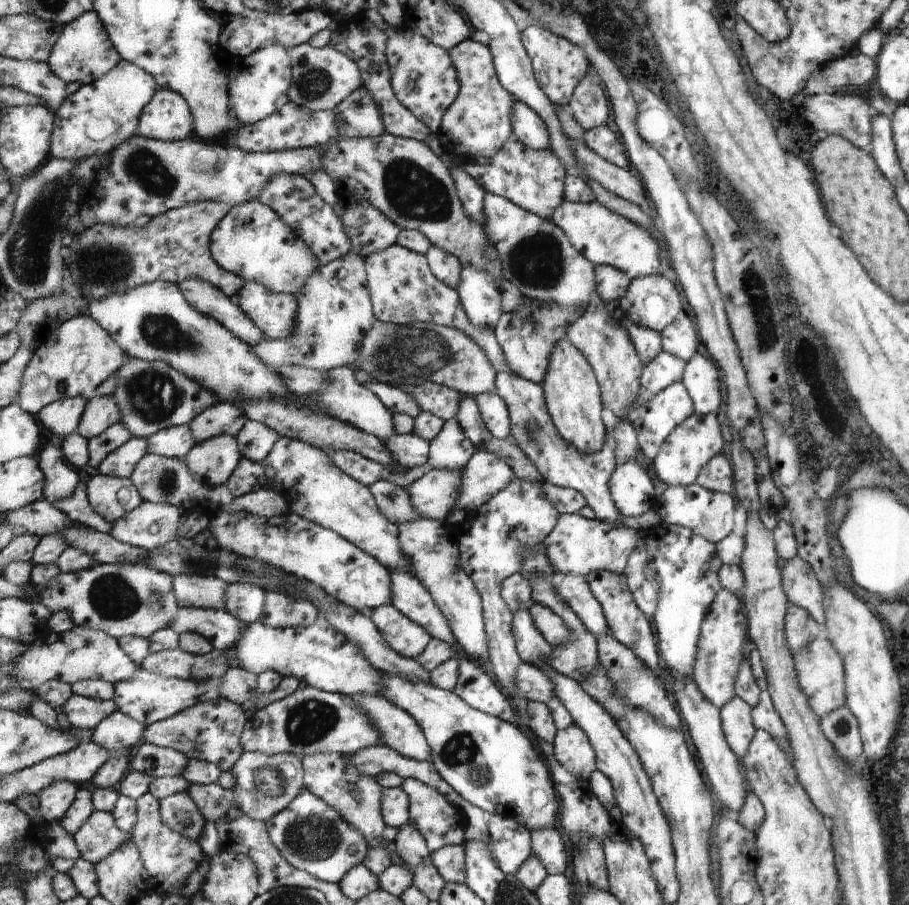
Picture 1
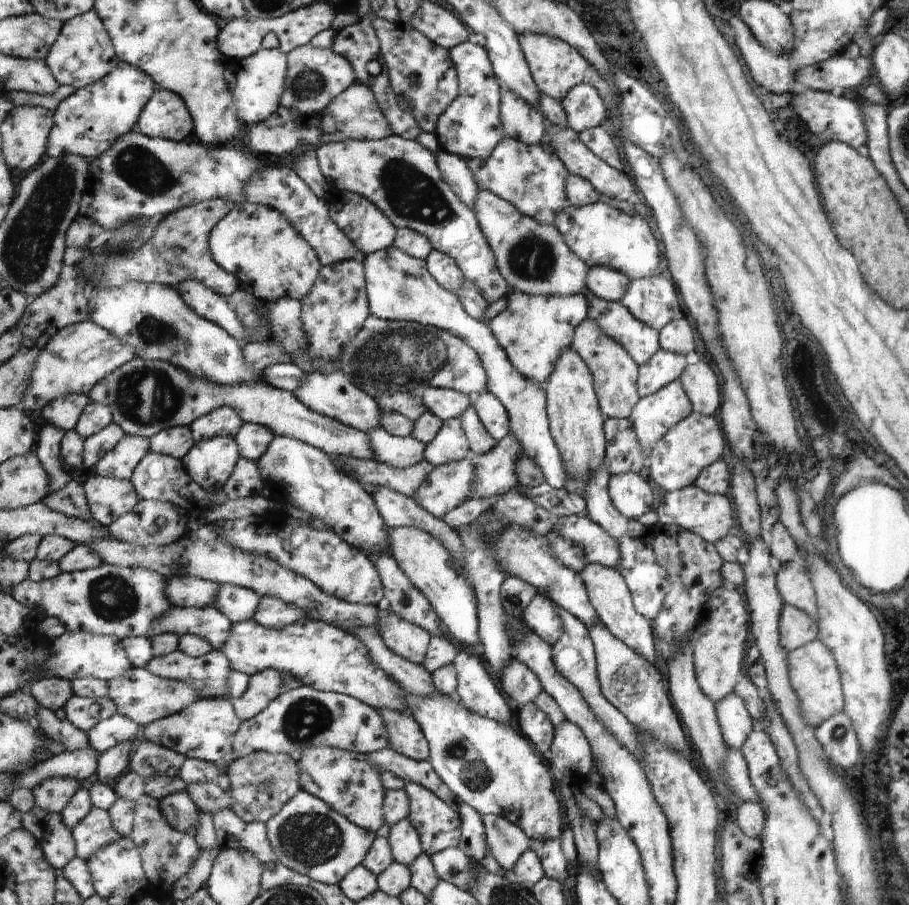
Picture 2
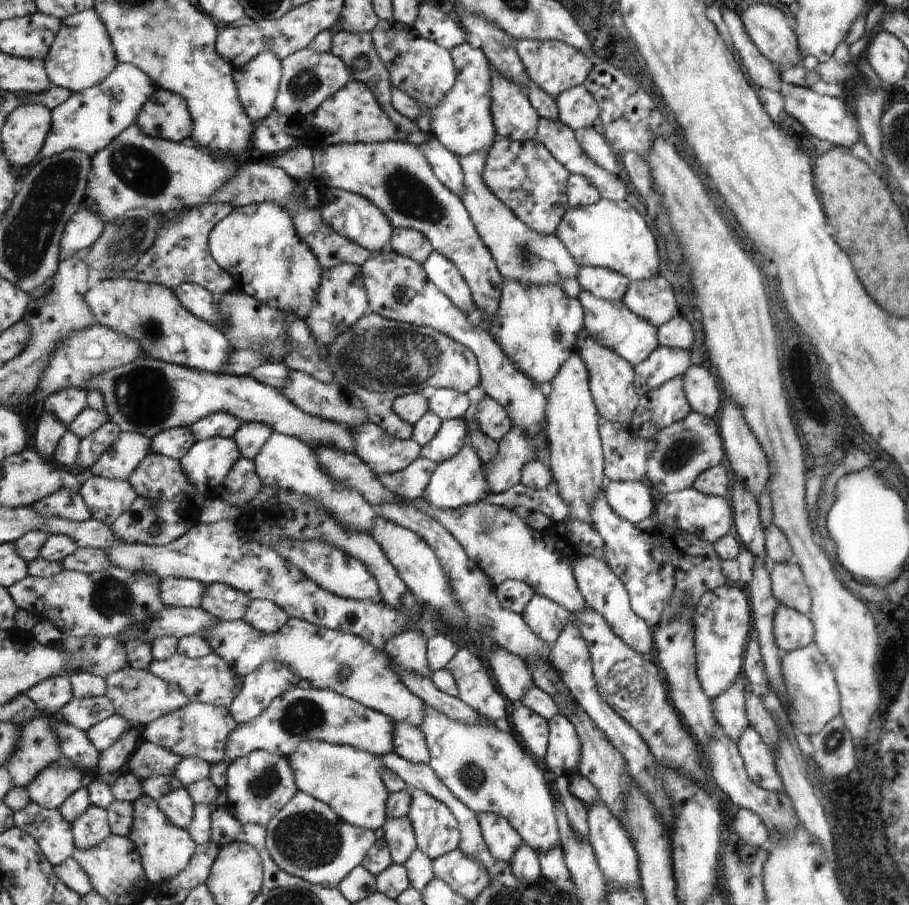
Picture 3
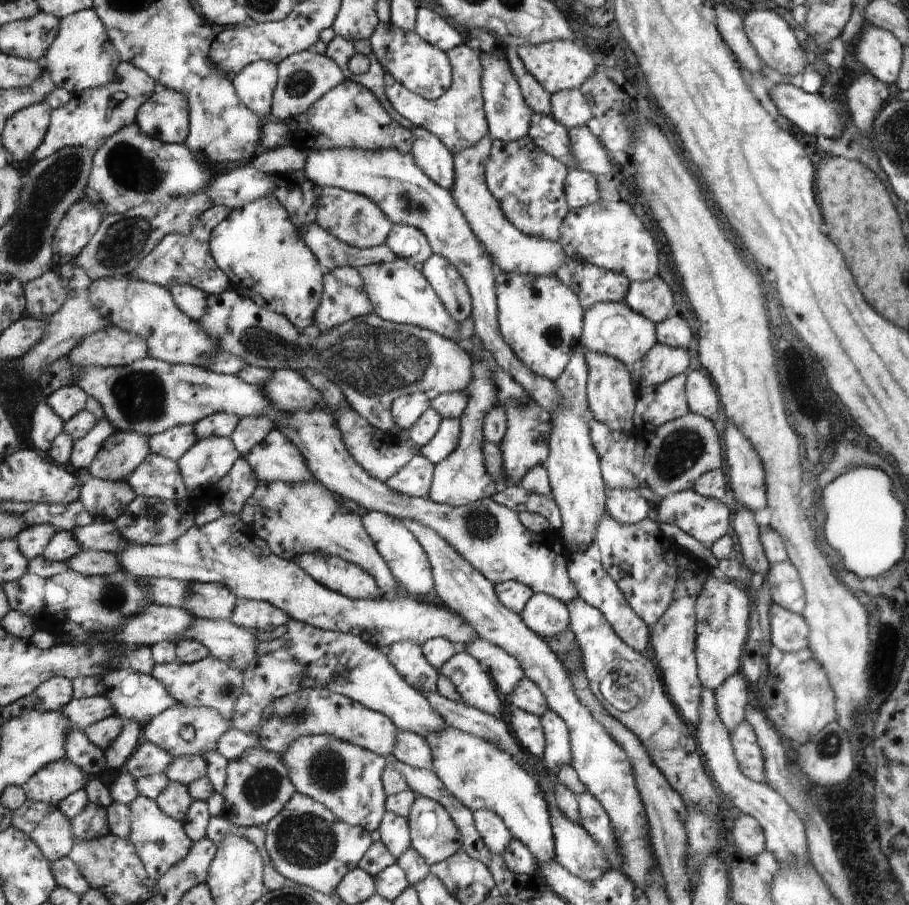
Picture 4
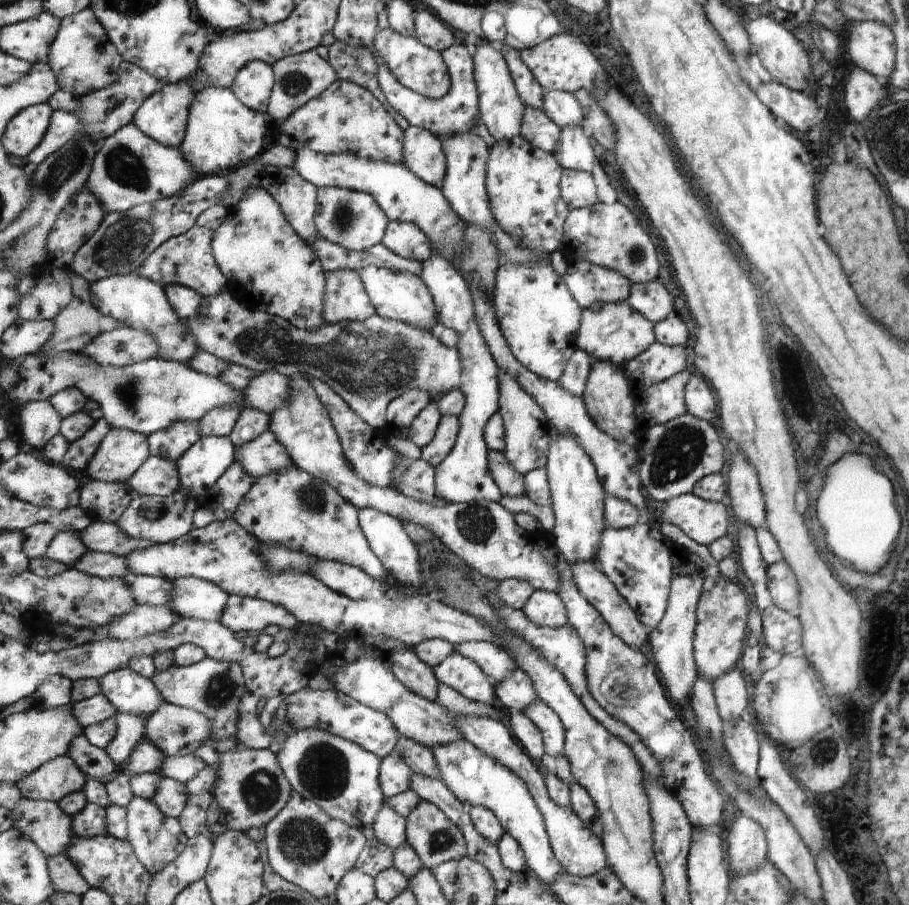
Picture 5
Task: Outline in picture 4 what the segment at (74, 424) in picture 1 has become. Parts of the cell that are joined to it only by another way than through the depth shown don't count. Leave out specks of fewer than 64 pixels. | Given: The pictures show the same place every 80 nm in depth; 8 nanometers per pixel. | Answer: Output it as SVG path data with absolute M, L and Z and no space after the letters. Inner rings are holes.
M73 383L58 388L58 391L45 400L47 406L50 406L64 422L85 411L88 401L89 394Z

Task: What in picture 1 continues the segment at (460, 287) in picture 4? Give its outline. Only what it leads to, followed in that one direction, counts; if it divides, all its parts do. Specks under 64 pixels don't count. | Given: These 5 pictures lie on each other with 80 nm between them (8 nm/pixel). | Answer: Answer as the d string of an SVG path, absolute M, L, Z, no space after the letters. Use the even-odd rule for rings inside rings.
M437 246L430 247L425 257L432 274L442 284L454 290L460 286L463 266L457 257L445 250L439 249Z

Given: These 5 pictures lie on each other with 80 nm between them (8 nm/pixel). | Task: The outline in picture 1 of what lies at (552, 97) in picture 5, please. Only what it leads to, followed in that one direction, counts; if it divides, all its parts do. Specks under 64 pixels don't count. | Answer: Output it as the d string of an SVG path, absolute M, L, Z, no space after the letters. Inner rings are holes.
M592 75L586 76L581 83L576 86L568 106L572 109L577 123L584 131L602 126L610 116L610 104L600 86L596 86Z

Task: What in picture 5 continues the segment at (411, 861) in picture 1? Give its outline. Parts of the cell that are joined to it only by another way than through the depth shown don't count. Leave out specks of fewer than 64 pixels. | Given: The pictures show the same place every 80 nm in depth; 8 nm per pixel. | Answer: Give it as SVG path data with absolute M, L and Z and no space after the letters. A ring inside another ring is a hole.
M385 802L377 819L372 824L374 836L392 851L398 850L406 841L406 819L399 816Z

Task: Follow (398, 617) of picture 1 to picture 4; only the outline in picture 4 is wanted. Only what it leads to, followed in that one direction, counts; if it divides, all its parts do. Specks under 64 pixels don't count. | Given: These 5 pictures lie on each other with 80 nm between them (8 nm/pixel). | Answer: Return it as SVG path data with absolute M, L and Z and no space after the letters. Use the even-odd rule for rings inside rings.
M410 641L391 644L385 652L397 671L422 693L437 690L438 670L427 663L421 645Z

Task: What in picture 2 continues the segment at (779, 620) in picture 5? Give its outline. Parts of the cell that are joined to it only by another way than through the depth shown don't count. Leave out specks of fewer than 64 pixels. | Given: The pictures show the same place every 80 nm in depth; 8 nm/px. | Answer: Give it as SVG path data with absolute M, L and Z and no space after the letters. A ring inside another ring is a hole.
M792 605L782 608L780 618L781 644L787 651L796 650L803 644L818 638L817 621L807 612Z

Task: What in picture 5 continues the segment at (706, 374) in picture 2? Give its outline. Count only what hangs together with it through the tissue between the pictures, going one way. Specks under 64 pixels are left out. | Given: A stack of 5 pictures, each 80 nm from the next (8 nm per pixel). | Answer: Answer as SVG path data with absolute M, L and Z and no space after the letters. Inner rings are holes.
M692 376L685 387L685 405L688 412L700 420L713 423L716 420L716 400L702 376Z

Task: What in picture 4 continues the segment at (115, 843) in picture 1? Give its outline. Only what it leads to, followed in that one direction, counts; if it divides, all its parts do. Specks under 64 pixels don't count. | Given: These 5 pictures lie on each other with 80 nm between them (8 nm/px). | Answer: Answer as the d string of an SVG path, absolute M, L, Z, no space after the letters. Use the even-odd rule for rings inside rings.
M89 803L76 818L71 820L75 842L88 842L110 834L108 809Z

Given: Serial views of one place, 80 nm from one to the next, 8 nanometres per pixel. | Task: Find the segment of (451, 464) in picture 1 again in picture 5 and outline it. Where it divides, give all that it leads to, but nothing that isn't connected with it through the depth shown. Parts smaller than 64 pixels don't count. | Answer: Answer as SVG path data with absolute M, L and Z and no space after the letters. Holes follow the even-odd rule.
M444 415L439 420L434 439L421 449L421 458L432 467L438 466L457 445L460 435L460 418Z

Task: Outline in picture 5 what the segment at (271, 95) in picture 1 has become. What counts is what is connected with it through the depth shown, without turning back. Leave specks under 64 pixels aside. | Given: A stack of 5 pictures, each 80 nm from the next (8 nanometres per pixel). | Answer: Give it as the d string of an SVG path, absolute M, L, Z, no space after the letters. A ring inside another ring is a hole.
M248 61L235 76L230 89L251 109L256 112L268 112L269 96L272 94L273 67L265 61Z

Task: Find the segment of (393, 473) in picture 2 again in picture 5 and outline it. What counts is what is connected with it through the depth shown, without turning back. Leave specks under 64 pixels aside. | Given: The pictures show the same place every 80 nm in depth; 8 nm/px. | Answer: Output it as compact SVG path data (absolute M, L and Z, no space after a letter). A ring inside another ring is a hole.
M422 458L414 460L408 470L402 474L402 480L394 481L394 488L405 496L430 502L430 504L445 504L445 500L436 496L435 470Z

